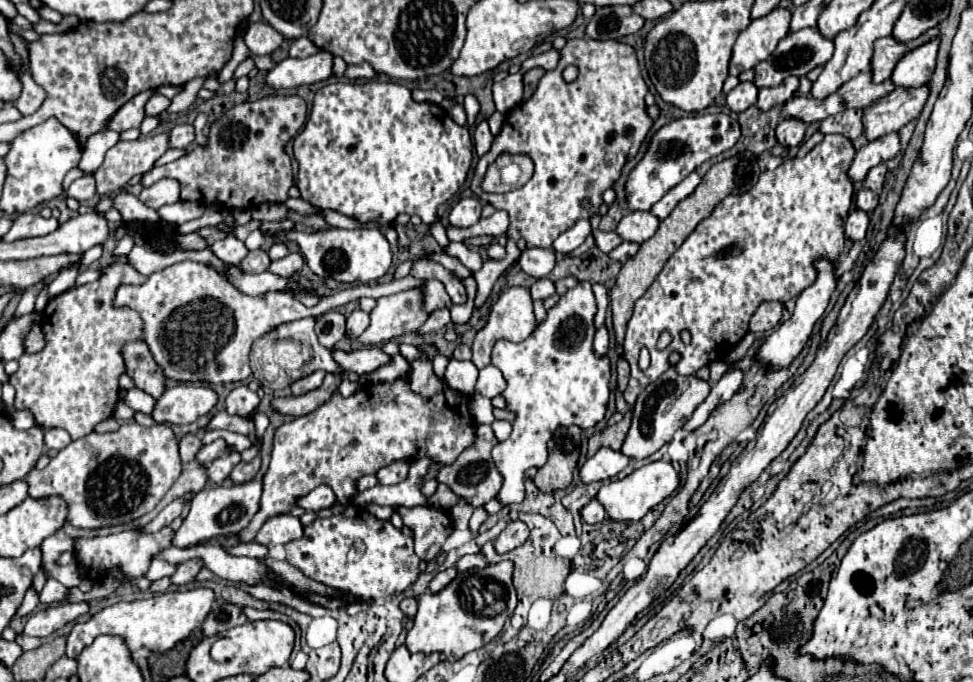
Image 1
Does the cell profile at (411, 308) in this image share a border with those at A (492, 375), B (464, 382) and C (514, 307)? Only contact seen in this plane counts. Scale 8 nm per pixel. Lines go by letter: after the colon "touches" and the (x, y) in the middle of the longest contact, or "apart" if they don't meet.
A: apart
B: apart
C: apart

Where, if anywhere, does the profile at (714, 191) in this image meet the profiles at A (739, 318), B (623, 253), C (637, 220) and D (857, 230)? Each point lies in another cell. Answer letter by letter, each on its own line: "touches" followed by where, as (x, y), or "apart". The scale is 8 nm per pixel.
A: touches (678, 248)
B: touches (634, 255)
C: touches (653, 234)
D: apart

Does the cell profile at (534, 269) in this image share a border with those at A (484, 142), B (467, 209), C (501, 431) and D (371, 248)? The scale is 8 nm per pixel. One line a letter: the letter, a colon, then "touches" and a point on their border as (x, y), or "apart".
A: apart
B: apart
C: apart
D: apart

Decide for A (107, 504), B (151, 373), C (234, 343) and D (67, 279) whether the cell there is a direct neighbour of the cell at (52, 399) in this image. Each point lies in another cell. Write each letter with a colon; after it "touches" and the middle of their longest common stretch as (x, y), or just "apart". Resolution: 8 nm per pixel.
A: touches (83, 436)
B: touches (122, 353)
C: touches (130, 307)
D: touches (62, 293)

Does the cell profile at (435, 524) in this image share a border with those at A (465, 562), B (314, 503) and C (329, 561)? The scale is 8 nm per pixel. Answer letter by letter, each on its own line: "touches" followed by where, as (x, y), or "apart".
A: apart
B: apart
C: touches (414, 551)

